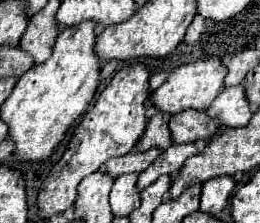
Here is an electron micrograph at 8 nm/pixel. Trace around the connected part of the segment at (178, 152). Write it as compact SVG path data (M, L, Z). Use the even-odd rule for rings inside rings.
M182 143L182 145L170 145L146 171L140 173L138 177L138 187L140 189L146 189L150 183L154 183L160 175L172 175L176 173L184 161L192 155L198 153L198 147L196 143Z

